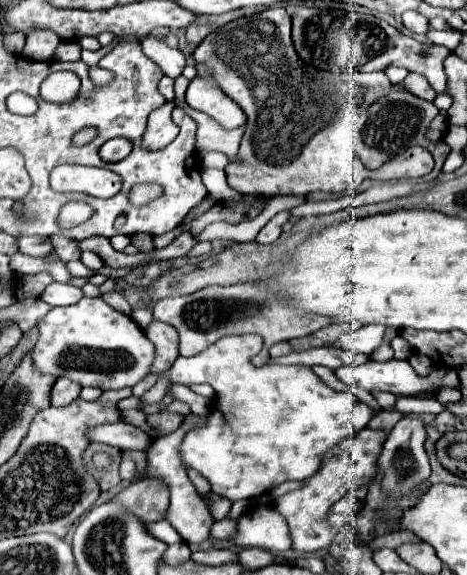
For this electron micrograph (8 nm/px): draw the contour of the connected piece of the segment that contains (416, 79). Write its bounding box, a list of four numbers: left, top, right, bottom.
[398,73,436,101]

